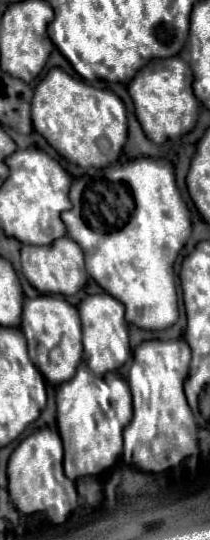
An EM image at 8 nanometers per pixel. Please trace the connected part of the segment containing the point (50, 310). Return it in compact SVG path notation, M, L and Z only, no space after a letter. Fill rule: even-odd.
M37 296L27 298L23 302L23 324L21 330L27 338L29 346L29 358L33 366L45 376L51 384L67 382L75 376L75 370L83 356L83 344L81 344L81 320L77 314L77 308L71 306L63 298L55 296Z

